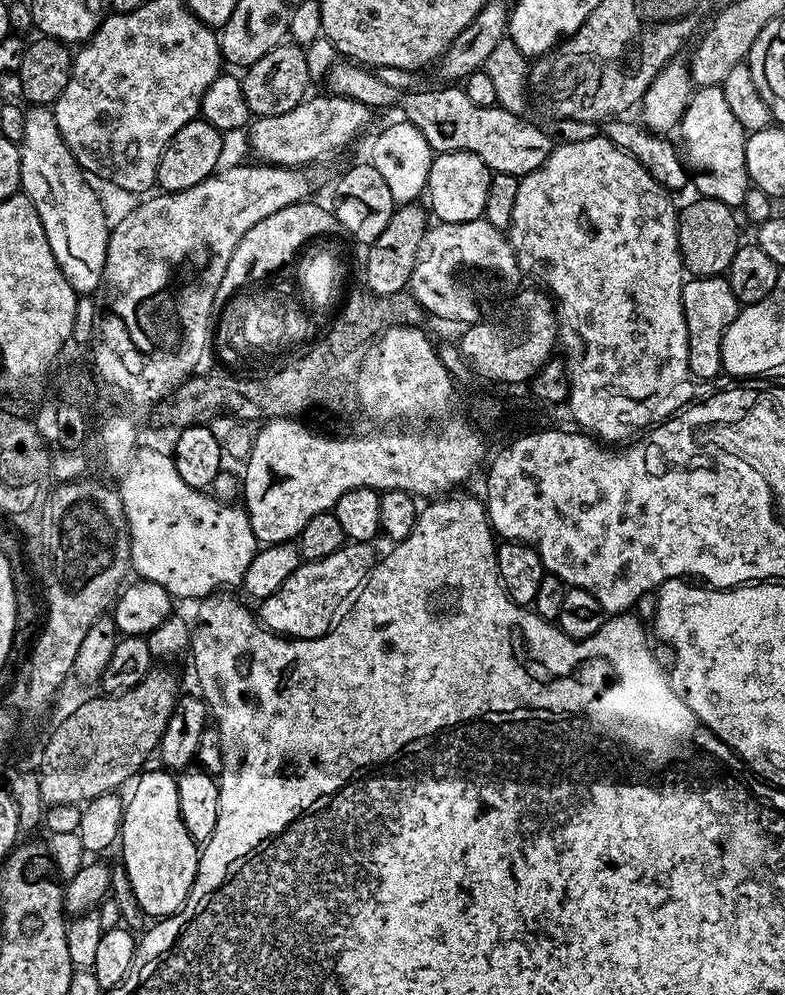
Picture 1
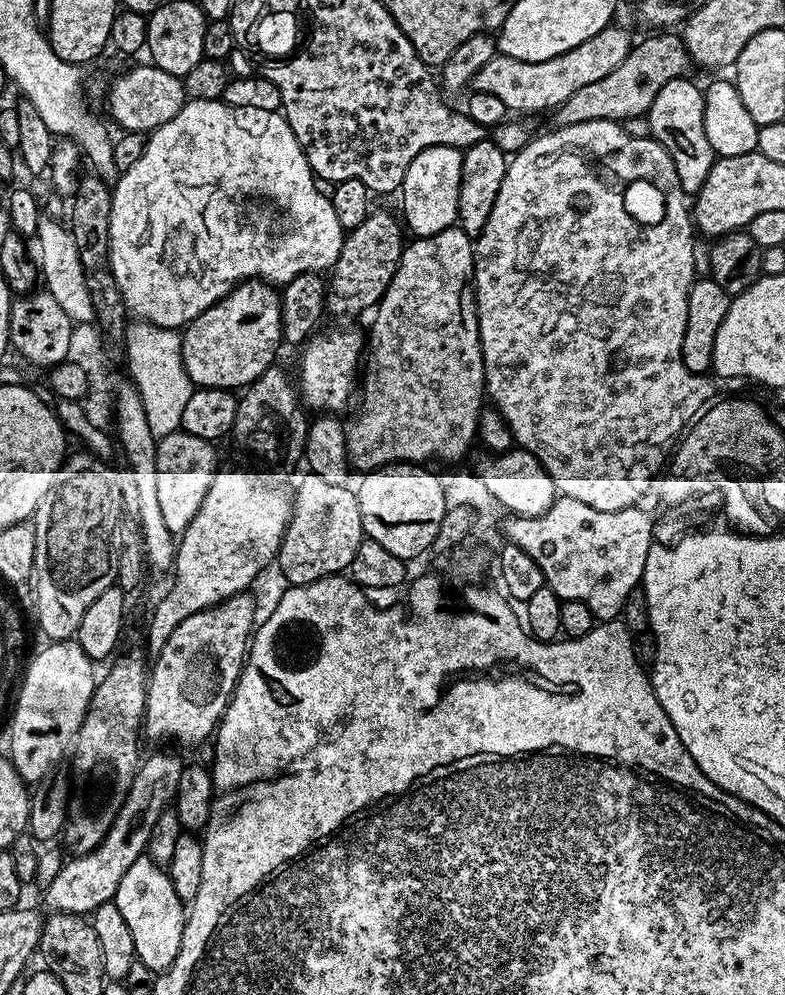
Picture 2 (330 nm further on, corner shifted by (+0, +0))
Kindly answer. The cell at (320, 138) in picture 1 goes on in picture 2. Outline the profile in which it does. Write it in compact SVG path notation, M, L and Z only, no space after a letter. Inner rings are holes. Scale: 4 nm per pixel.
M609 26L598 30L594 38L586 38L574 50L566 50L566 54L558 54L546 62L522 62L518 58L510 58L497 54L474 74L470 85L471 91L482 94L494 94L501 102L506 102L509 113L528 114L524 112L544 112L555 110L570 94L575 94L582 86L590 82L598 82L598 78L606 78L610 70L615 70L626 54L630 54L634 37L624 28Z

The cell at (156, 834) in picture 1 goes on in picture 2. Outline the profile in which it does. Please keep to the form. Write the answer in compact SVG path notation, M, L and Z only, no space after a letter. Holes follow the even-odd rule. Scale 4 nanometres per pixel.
M147 854L140 856L122 874L122 882L118 882L115 901L118 910L122 910L122 918L130 925L130 935L134 937L136 959L142 961L157 974L165 972L178 958L178 950L182 946L186 904L178 898L174 891L174 882L170 882L167 871L156 864Z

